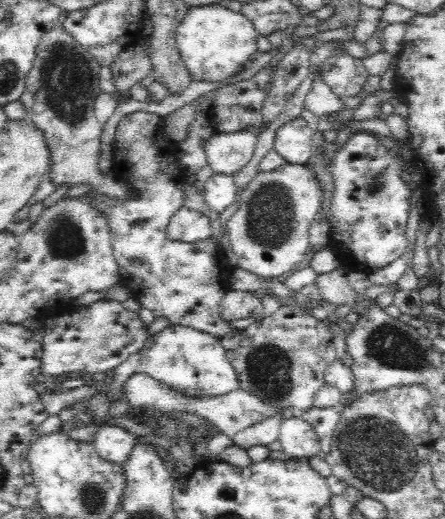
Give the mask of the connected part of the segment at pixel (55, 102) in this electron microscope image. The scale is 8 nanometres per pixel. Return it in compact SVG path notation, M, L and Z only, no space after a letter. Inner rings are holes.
M56 26L40 40L40 47L36 50L36 58L32 70L25 80L24 94L19 101L24 105L26 115L34 124L44 131L47 140L47 150L51 152L51 171L48 179L54 186L90 186L91 192L106 195L111 198L132 198L133 190L128 183L120 182L113 175L107 175L98 165L100 136L102 136L102 123L96 118L94 106L100 94L99 78L101 66L84 49L77 48L77 42L64 32L62 26Z

